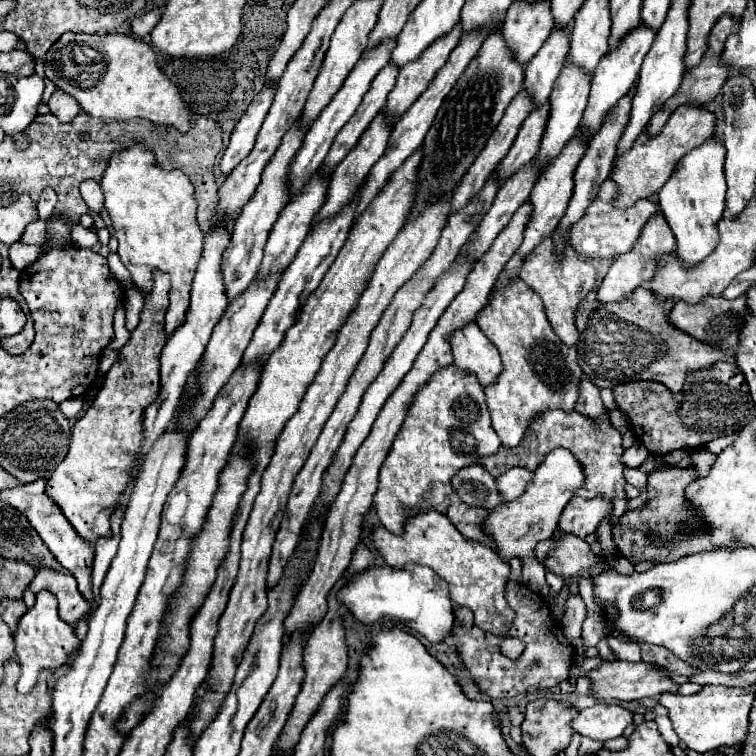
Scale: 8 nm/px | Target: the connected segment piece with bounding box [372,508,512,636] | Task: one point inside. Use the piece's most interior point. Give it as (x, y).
(476, 577)

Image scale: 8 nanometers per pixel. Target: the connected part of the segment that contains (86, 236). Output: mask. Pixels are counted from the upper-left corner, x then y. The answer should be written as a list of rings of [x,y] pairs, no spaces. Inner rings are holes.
[[[72,224],[72,240],[78,248],[92,248],[98,242],[96,232],[80,226],[80,224]]]

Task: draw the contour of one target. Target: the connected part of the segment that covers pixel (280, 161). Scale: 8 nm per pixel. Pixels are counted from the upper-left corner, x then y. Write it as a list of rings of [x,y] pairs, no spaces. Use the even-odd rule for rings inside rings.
[[[296,122],[282,138],[282,144],[278,146],[276,154],[268,160],[264,172],[262,172],[262,182],[256,188],[254,196],[246,202],[244,210],[240,212],[240,216],[234,222],[234,230],[232,230],[232,240],[230,246],[224,252],[222,258],[222,276],[224,276],[224,284],[226,284],[226,294],[228,300],[236,298],[238,294],[242,294],[248,284],[256,278],[256,272],[262,264],[262,254],[264,254],[264,246],[268,240],[268,234],[274,226],[274,222],[278,220],[282,208],[288,204],[290,200],[290,192],[288,192],[288,172],[290,172],[290,164],[292,158],[296,156],[296,152],[300,150],[302,142],[306,136],[306,128],[300,126],[300,122]]]

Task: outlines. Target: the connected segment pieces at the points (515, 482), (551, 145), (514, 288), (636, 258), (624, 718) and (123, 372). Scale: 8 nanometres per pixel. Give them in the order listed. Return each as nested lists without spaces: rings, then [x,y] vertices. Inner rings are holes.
[[[510,468],[500,478],[496,478],[496,486],[504,500],[514,500],[526,490],[530,480],[532,480],[532,472],[524,468]]]
[[[566,64],[558,78],[556,78],[556,86],[552,90],[552,96],[550,96],[550,104],[552,104],[552,110],[550,110],[550,118],[548,118],[548,126],[546,126],[546,132],[544,132],[544,138],[542,138],[542,146],[540,146],[540,152],[536,154],[536,158],[540,160],[540,170],[544,170],[544,166],[556,158],[556,154],[560,154],[560,150],[564,148],[564,144],[568,142],[568,138],[578,130],[580,126],[580,118],[584,114],[584,106],[588,104],[588,94],[590,94],[590,84],[592,84],[592,74],[586,74],[582,68],[578,66],[570,66]]]
[[[520,278],[498,286],[490,302],[478,312],[474,320],[490,338],[502,356],[502,372],[492,386],[484,388],[486,404],[492,416],[492,428],[504,446],[518,446],[528,422],[548,410],[574,410],[582,370],[576,362],[576,348],[566,346],[556,338],[540,296]]]
[[[658,210],[658,212],[646,222],[646,226],[644,226],[644,230],[642,230],[642,234],[640,234],[636,246],[632,246],[630,252],[618,256],[618,258],[614,260],[614,264],[610,266],[606,278],[604,278],[602,284],[600,284],[598,300],[602,300],[602,302],[618,302],[620,298],[628,298],[628,294],[632,294],[632,290],[634,290],[636,286],[640,286],[642,282],[648,282],[648,280],[652,278],[652,274],[654,274],[654,270],[656,270],[658,258],[660,258],[662,254],[672,252],[672,250],[676,248],[674,242],[676,242],[676,240],[674,240],[674,234],[672,234],[672,230],[668,230],[668,224],[666,224],[662,212]]]
[[[594,704],[582,708],[572,720],[574,732],[594,740],[618,738],[628,724],[632,724],[632,712],[618,704]]]
[[[164,272],[154,274],[154,290],[150,294],[144,294],[144,310],[140,316],[138,328],[130,334],[130,340],[126,346],[120,348],[122,360],[110,368],[106,374],[106,380],[92,402],[92,406],[82,414],[82,418],[76,422],[72,430],[72,444],[70,452],[64,458],[64,462],[56,468],[52,478],[46,484],[46,494],[52,502],[58,504],[62,514],[68,518],[68,522],[74,526],[74,530],[90,544],[94,546],[98,538],[112,536],[110,528],[110,516],[116,510],[116,504],[120,502],[124,490],[132,482],[132,470],[136,466],[138,454],[142,452],[142,440],[144,440],[144,410],[150,406],[160,392],[160,354],[166,344],[166,332],[164,332],[164,314],[168,310],[168,294],[170,294],[170,278]]]

